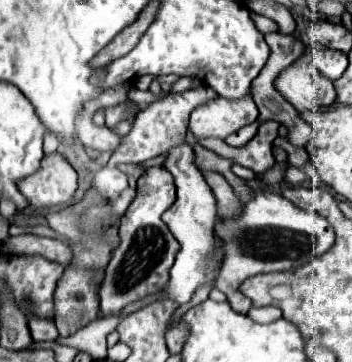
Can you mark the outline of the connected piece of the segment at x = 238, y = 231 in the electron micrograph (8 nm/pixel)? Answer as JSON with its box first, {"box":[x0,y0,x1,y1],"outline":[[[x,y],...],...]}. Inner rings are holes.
{"box":[215,192,335,314],"outline":[[[257,192],[251,202],[245,202],[243,214],[237,220],[217,222],[215,232],[223,240],[225,252],[225,260],[217,276],[217,288],[227,294],[231,308],[241,314],[247,314],[251,308],[251,300],[239,292],[245,278],[261,272],[285,272],[299,268],[325,254],[335,244],[335,230],[323,216],[297,208],[275,192]]]}

